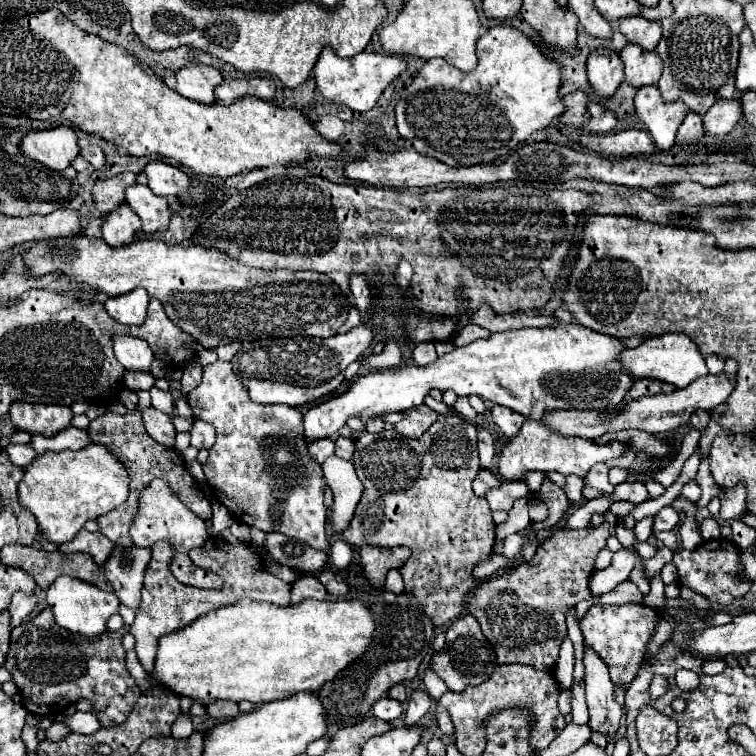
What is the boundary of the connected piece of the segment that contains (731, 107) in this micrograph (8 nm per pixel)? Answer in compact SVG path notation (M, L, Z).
M716 100L716 104L704 114L704 130L714 140L724 140L736 122L740 120L740 100Z

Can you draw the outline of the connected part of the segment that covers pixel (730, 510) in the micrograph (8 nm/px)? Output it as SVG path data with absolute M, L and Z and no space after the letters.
M740 482L734 488L726 488L720 492L720 518L722 520L734 520L740 518L746 512L746 486Z

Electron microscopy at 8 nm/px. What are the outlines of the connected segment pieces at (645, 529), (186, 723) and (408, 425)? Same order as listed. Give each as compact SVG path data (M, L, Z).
M647 516L642 520L636 521L634 533L636 534L636 538L638 541L645 542L652 535L653 522L653 516Z
M178 716L178 720L172 726L172 734L176 738L188 738L192 732L194 732L194 728L192 728L190 718L188 716Z
M426 404L420 408L412 408L412 412L404 412L404 418L394 424L394 430L406 438L420 438L426 428L430 428L438 420L438 412L430 410Z

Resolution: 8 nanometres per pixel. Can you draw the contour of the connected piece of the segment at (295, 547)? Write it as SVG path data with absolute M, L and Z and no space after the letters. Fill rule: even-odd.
M276 532L266 534L264 550L272 556L274 562L292 568L298 574L316 574L328 560L326 552L316 552L314 548L308 548L308 544L300 544L298 540Z

